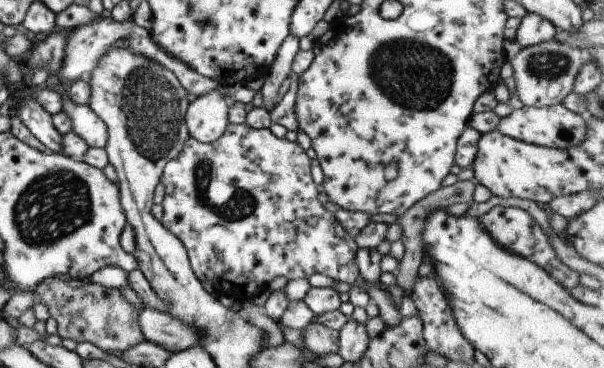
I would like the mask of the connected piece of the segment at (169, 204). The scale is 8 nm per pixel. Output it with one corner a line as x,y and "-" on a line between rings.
246,122
240,124
229,123
226,132
216,142
203,143
189,136
182,152
166,164
160,177
160,182
162,182
165,190
164,200
161,203
163,206
161,223
186,247
192,270
198,276
198,280
200,282
212,282
216,290
218,290
218,295
232,294
236,301
242,300
242,298
248,299
248,282
250,282
252,288
256,286
256,290
260,290
264,286
268,287
268,284
278,276
284,276
289,281
295,278
310,278
312,274
316,273
325,274
336,281
348,282
351,285
359,284
358,287
366,290
371,297
371,302
378,306
382,320
385,320
388,326
398,326
404,320
404,315
400,313
400,306
396,306
392,294
387,290
388,288
382,288
383,284
380,281
370,283
360,280
360,271
356,264
356,252
359,248
356,246
354,237
346,232
342,224
336,220
336,216
326,210
324,204
318,200
318,194
320,193
312,178
310,160
306,151
302,149
298,142
278,138
270,128
252,128

